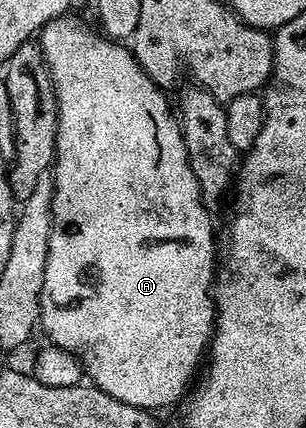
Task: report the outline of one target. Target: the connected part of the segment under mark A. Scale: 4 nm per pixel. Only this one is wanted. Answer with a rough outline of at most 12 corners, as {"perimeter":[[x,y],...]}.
{"perimeter":[[72,17],[39,329],[157,412],[216,328],[167,93]]}

